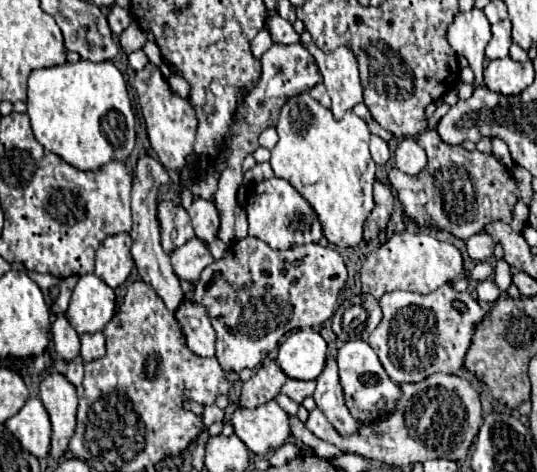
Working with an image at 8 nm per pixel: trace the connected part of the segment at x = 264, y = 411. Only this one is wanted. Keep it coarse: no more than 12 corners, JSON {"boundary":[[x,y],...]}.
{"boundary":[[274,400],[238,406],[234,434],[256,456],[290,436],[288,414]]}

